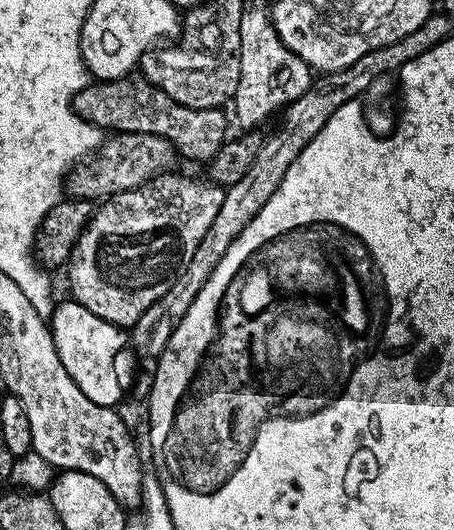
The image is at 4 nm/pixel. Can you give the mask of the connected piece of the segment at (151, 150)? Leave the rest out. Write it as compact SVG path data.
M117 132L102 141L100 150L78 162L69 171L63 186L72 197L97 204L116 194L144 186L160 174L170 173L176 162L179 162L179 155L167 140L143 132Z

